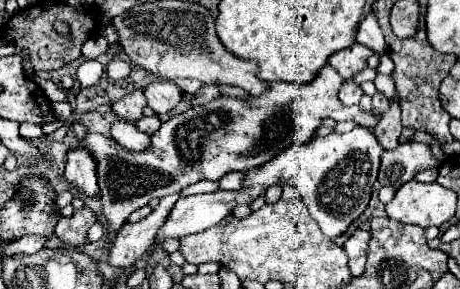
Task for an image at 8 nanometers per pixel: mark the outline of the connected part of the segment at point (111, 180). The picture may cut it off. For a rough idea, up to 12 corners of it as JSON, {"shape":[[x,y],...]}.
{"shape":[[309,85],[221,95],[165,121],[139,153],[87,133],[115,241],[149,199],[261,167],[343,105]]}

